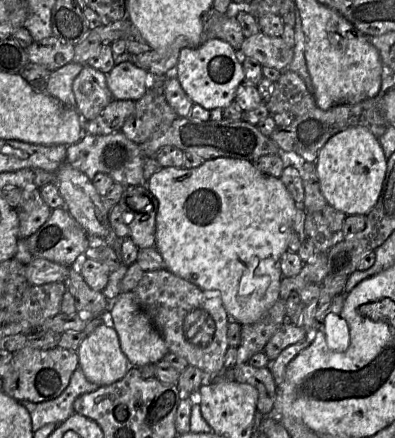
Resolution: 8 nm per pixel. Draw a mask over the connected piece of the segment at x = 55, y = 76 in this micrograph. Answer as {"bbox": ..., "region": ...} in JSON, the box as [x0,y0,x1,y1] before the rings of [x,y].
{"bbox":[45,62,83,108],"region":[[[70,62],[57,70],[51,71],[46,79],[45,93],[57,98],[63,104],[75,108],[72,84],[82,69],[83,65]]]}

